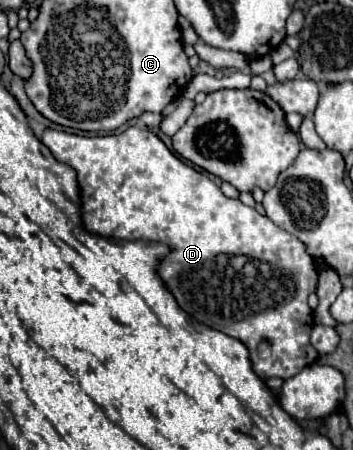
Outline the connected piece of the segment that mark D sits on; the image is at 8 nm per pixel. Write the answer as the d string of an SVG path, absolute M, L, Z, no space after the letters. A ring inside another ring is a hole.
M128 127L124 133L106 137L80 137L66 131L46 129L42 143L52 149L52 155L60 163L76 169L78 183L82 187L84 227L90 233L108 239L170 243L172 253L162 261L160 277L176 297L178 305L196 321L240 339L250 349L254 369L262 379L290 379L308 363L318 359L316 349L310 345L314 319L312 309L308 307L308 295L316 291L318 285L318 271L314 257L308 255L306 245L298 237L276 227L254 207L226 197L212 179L178 159L170 149L166 149L164 141L148 129ZM260 341L270 345L270 359L258 357L256 345Z

